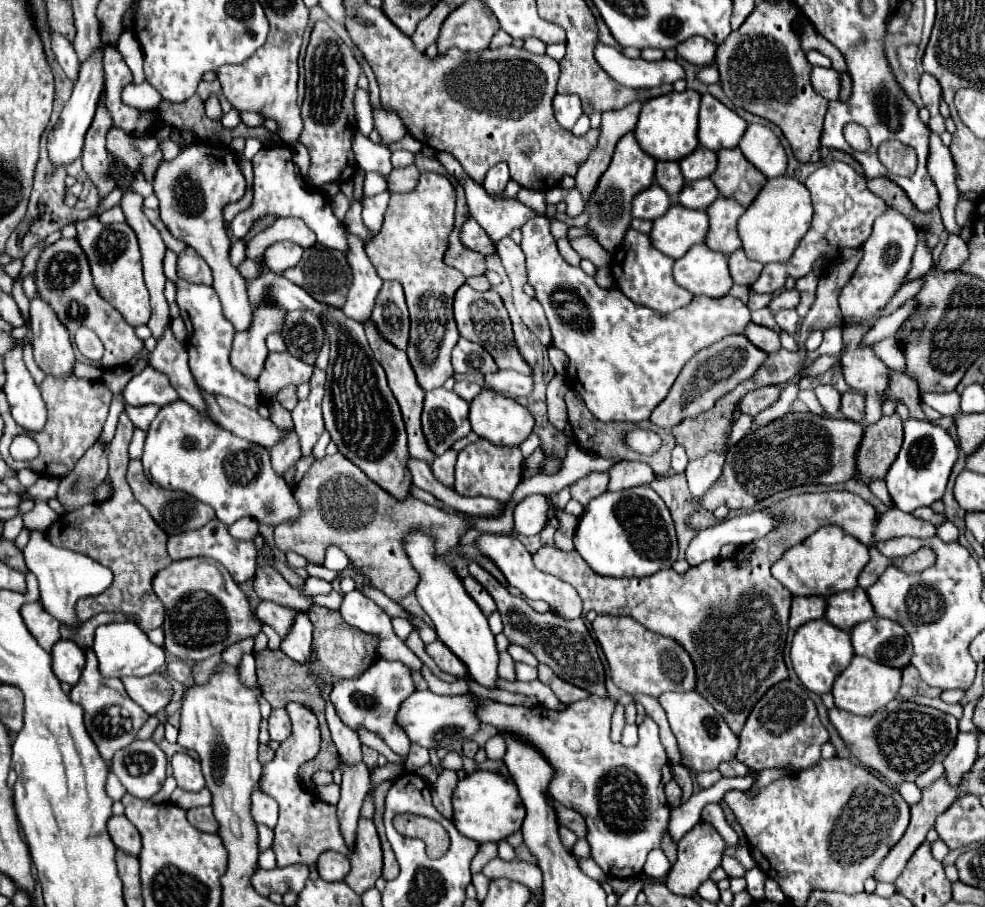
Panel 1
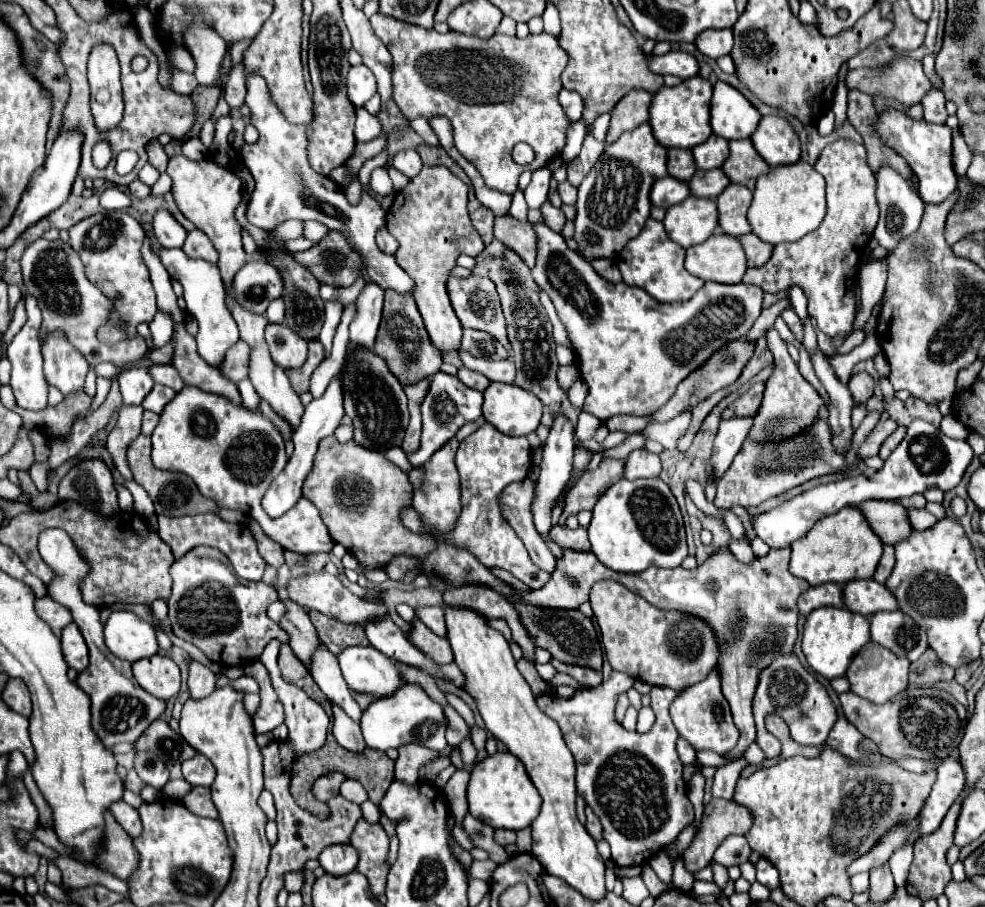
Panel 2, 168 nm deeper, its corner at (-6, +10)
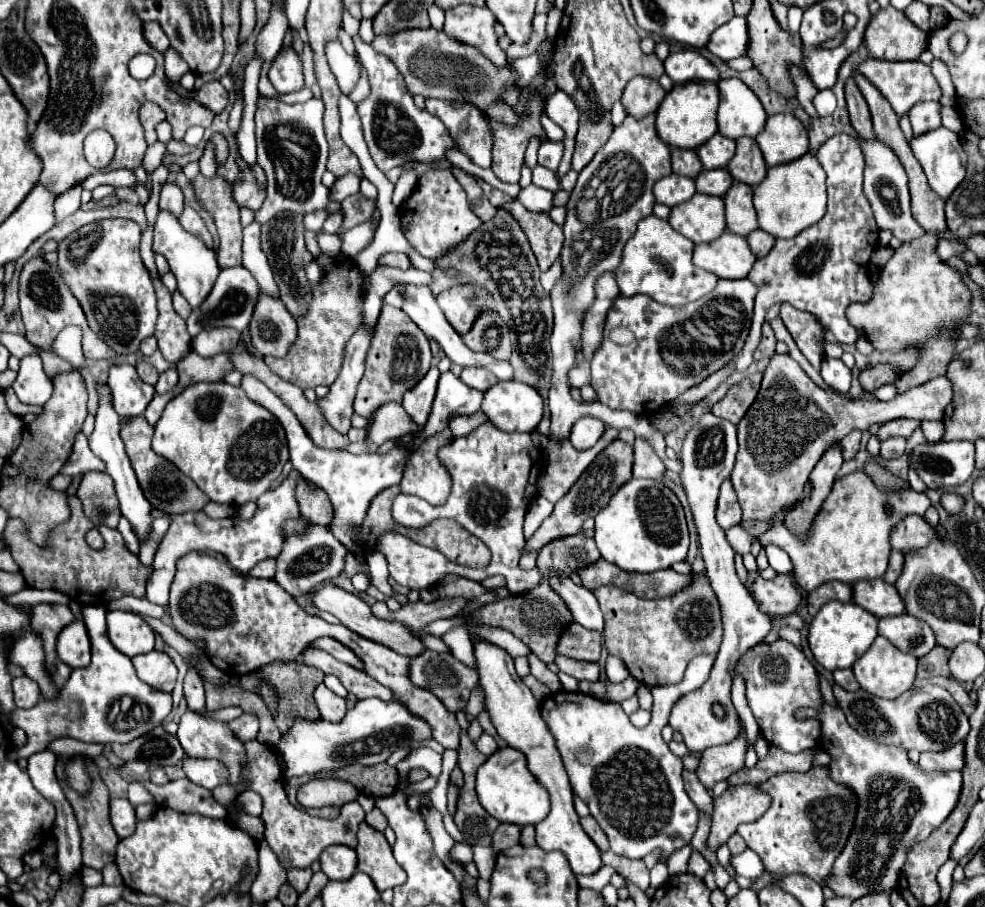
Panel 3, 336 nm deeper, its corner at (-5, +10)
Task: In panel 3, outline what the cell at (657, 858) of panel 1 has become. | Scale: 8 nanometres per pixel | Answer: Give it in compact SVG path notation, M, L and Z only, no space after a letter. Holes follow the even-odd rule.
M659 862L651 868L651 888L659 888L667 878L669 878L669 872L663 862Z

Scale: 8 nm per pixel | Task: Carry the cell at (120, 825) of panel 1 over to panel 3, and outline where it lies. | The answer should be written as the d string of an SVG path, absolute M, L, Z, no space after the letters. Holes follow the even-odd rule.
M111 800L111 824L119 838L127 838L135 832L137 818L129 800Z

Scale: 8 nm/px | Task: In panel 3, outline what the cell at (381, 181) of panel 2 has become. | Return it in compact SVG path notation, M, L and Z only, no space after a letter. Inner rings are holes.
M359 34L353 36L353 42L371 82L371 94L367 100L357 104L357 112L361 116L365 142L375 166L381 172L389 172L393 166L403 166L405 162L435 162L445 158L445 150L453 148L455 144L443 122L413 104L413 96L407 92L403 76L385 54L375 52L373 46L363 42Z

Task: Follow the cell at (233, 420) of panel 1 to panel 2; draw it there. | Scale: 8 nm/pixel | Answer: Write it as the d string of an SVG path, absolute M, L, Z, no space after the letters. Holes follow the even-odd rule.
M178 322L174 326L174 338L172 340L174 340L172 364L186 384L198 386L200 390L206 390L206 392L220 394L224 398L230 398L236 404L242 402L236 384L228 382L220 374L220 370L216 370L214 366L208 366L208 362L204 362L198 356L196 346L194 346L194 336L186 332L184 322Z

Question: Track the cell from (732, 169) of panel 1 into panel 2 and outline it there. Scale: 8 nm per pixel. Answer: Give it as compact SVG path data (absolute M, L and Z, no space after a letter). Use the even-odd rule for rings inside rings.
M744 138L744 140L732 140L730 142L730 156L724 162L722 170L728 174L728 178L732 182L748 186L750 190L754 190L756 178L766 174L770 170L770 166L754 150L750 138Z

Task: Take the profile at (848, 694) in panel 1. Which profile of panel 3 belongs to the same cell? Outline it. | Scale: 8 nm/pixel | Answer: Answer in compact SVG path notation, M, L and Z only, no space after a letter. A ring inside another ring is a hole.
M877 636L871 648L853 664L853 674L859 682L859 686L879 698L897 698L903 692L907 692L913 686L915 680L915 668L917 668L917 658L911 654L905 654L897 650L891 642L887 642L883 636Z

